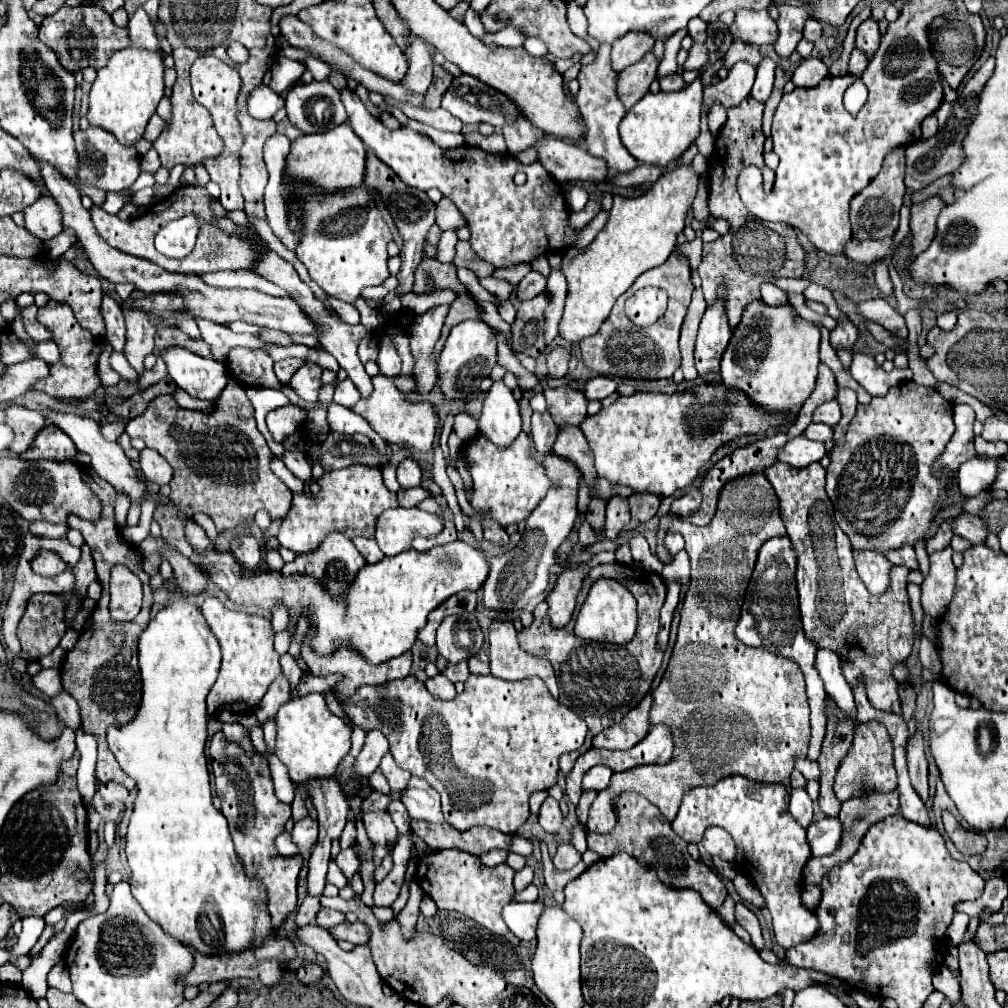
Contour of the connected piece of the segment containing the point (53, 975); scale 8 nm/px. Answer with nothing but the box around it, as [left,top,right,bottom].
[47,962,72,993]

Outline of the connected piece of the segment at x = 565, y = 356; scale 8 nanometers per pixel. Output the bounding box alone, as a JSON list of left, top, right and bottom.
[546,349,570,379]

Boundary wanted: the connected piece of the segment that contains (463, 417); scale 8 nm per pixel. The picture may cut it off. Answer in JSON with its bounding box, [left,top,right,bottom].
[453,411,478,442]

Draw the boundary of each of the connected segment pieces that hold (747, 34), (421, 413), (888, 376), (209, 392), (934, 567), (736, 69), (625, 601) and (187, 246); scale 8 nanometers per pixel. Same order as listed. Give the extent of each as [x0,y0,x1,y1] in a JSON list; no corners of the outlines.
[[730,9,778,45],[350,375,438,453],[852,351,912,395],[160,347,228,399],[922,549,956,619],[702,61,756,113],[574,577,636,645],[156,215,198,259]]

